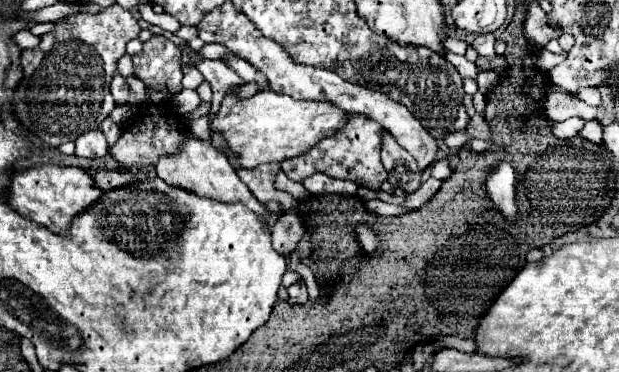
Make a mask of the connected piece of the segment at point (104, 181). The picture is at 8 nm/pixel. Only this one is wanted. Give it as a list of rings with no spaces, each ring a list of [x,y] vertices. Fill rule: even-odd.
[[[97,170],[93,174],[93,180],[95,180],[95,186],[97,188],[109,190],[109,188],[117,188],[117,186],[131,184],[137,178],[131,172],[127,172],[127,170]]]

